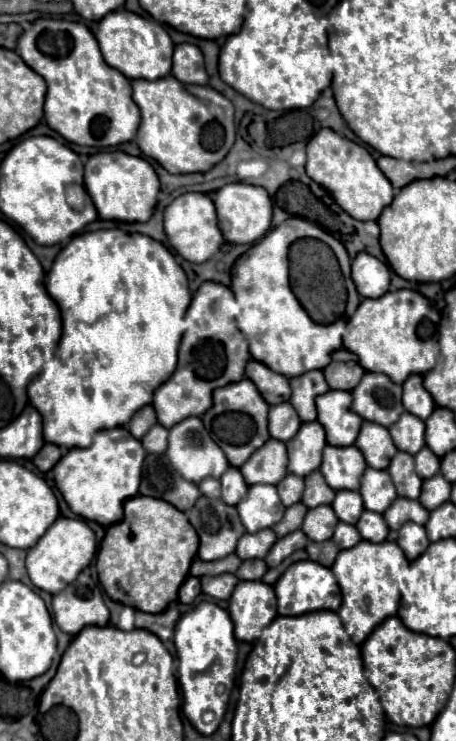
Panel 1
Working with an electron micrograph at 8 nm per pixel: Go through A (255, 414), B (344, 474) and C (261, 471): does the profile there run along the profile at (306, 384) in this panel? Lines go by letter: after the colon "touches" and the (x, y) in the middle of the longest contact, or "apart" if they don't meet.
A: apart
B: apart
C: apart

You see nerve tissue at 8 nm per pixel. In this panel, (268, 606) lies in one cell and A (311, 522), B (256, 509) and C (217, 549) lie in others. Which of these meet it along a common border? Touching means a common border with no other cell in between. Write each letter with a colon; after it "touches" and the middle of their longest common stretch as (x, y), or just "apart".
A: apart
B: apart
C: apart

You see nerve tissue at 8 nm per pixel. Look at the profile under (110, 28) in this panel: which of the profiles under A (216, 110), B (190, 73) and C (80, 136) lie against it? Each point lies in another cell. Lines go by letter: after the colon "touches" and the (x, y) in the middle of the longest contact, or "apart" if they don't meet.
A: touches (150, 79)
B: touches (171, 65)
C: touches (104, 60)

